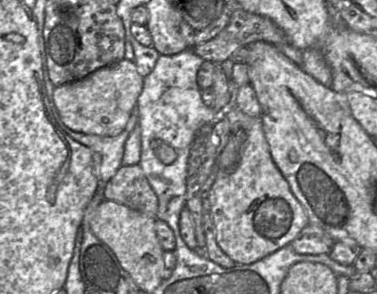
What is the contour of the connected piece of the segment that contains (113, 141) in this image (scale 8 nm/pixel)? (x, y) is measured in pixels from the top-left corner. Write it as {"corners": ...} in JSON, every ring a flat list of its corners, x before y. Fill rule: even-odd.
{"corners":[[137,105,133,109,130,118,126,124,124,130,118,134,117,136,108,137,108,136,99,136,92,134,84,134,80,132,73,131,66,127,63,123,60,124,60,127,70,135,77,142,87,146,92,151,93,161,94,161,94,171,100,182,100,188,102,184,106,184,118,171,118,169,122,166,122,159,124,155,125,148,125,137,127,134,127,130,134,129,135,125,138,123,138,110]]}

